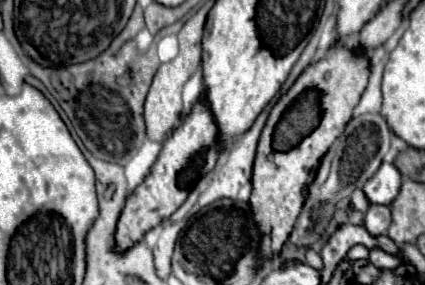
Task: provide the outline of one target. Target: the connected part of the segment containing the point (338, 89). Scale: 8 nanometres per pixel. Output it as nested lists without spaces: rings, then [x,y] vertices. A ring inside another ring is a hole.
[[[334,45],[328,49],[326,57],[320,59],[316,65],[310,65],[304,69],[304,73],[296,79],[296,83],[288,89],[286,95],[278,99],[278,103],[272,107],[270,117],[262,129],[260,141],[258,141],[258,153],[254,161],[254,175],[252,175],[252,197],[250,197],[250,209],[252,219],[258,225],[260,233],[260,253],[262,257],[276,257],[288,239],[296,217],[302,209],[302,203],[308,195],[308,185],[314,181],[316,169],[326,155],[328,147],[334,143],[334,139],[342,133],[346,123],[352,117],[352,109],[356,107],[362,91],[366,89],[370,75],[368,59],[356,57],[350,51],[346,51],[344,45]],[[306,91],[318,93],[318,109],[320,109],[320,123],[318,127],[306,135],[296,147],[290,151],[276,151],[272,147],[272,135],[274,127],[282,119],[284,111]]]

